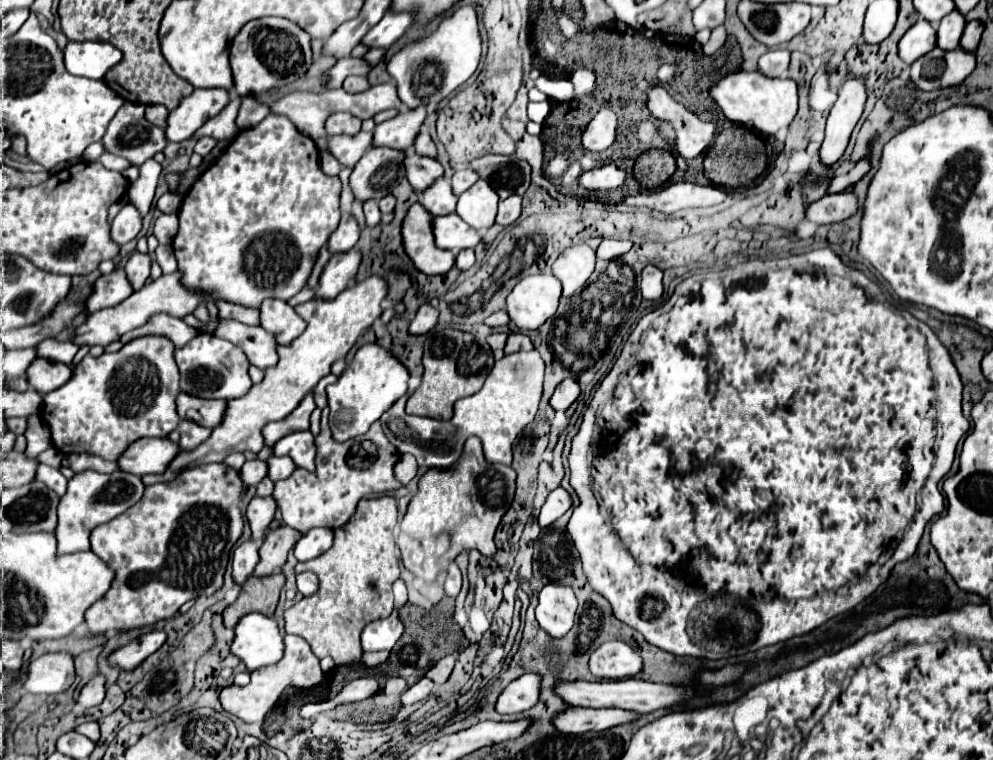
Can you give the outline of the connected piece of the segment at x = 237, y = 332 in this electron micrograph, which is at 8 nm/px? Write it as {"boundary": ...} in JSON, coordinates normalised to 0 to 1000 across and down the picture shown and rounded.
{"boundary":[[[220,420],[216,441],[240,454],[248,464],[250,475],[262,486],[276,483],[280,478],[278,446],[262,428],[248,430],[246,425],[240,425],[236,420]]]}

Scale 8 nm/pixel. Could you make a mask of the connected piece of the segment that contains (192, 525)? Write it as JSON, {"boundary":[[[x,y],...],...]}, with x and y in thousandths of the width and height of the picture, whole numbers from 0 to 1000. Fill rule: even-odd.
{"boundary":[[[205,609],[193,617],[185,617],[171,636],[149,638],[143,657],[127,670],[119,683],[99,691],[93,704],[93,725],[103,738],[113,743],[117,762],[103,788],[99,788],[87,804],[87,822],[93,833],[113,833],[119,828],[145,828],[159,817],[175,812],[175,807],[191,788],[201,783],[213,783],[224,772],[224,759],[230,743],[230,730],[236,714],[244,704],[244,630],[238,617],[226,609]],[[161,651],[161,659],[155,654]]]}

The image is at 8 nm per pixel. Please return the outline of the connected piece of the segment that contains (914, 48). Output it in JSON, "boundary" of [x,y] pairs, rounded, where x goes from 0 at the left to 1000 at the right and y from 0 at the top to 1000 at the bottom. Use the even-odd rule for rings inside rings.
{"boundary":[[[924,25],[906,51],[904,75],[918,86],[926,72],[939,67],[943,62],[943,38],[933,30],[933,25]]]}

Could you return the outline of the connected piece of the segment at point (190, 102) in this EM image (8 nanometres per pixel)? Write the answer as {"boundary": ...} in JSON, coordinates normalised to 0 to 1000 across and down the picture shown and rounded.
{"boundary":[[[197,117],[193,125],[183,130],[175,146],[171,146],[167,180],[169,186],[187,186],[191,183],[205,159],[220,151],[232,133],[228,117]]]}

